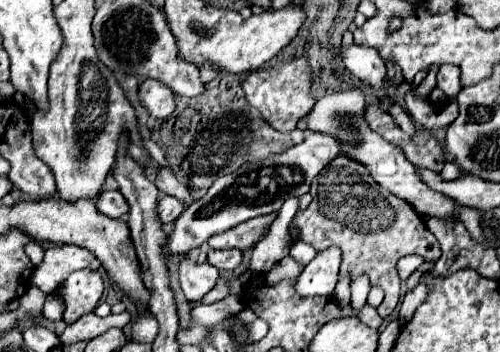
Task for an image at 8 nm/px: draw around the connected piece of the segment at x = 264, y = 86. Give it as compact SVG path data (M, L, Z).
M299 57L289 63L277 63L275 67L269 67L269 69L251 71L243 81L243 93L247 103L259 109L263 119L273 129L281 133L289 133L295 129L297 121L303 115L307 115L315 105L315 99L311 95L311 65L307 57Z

